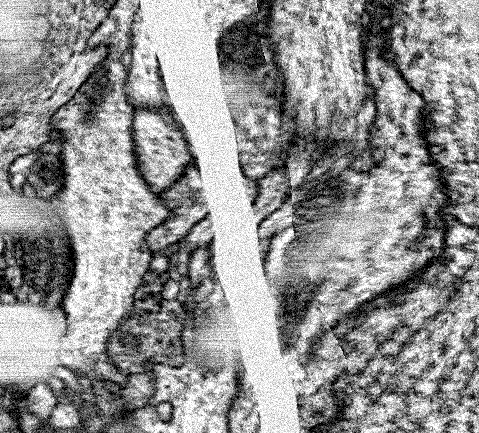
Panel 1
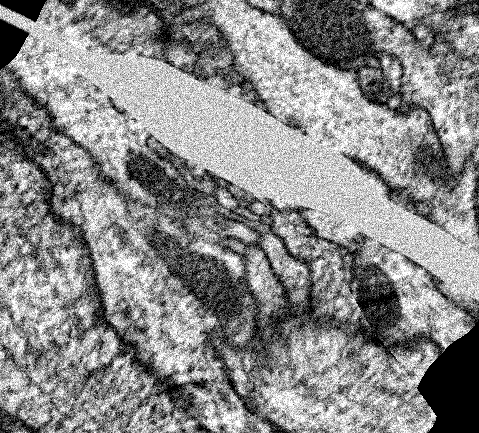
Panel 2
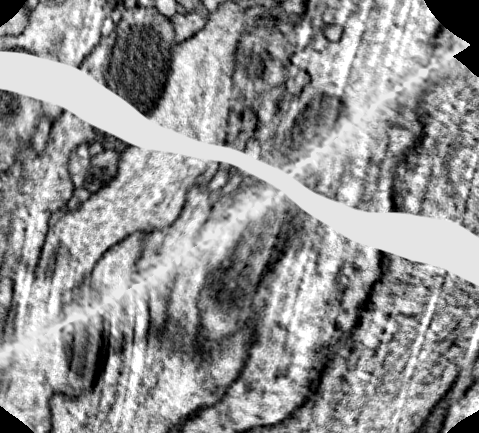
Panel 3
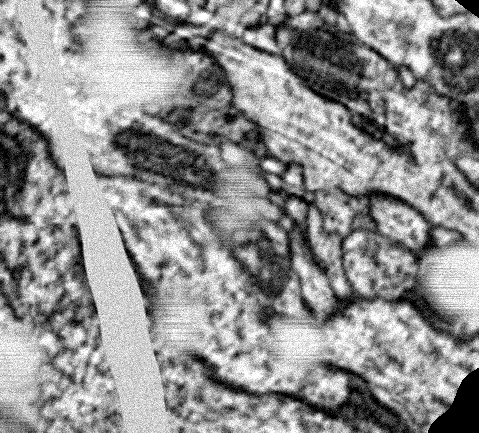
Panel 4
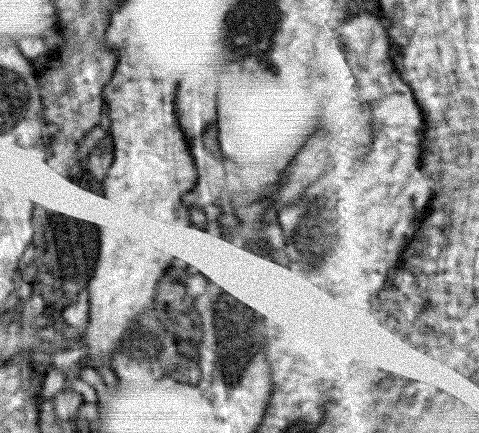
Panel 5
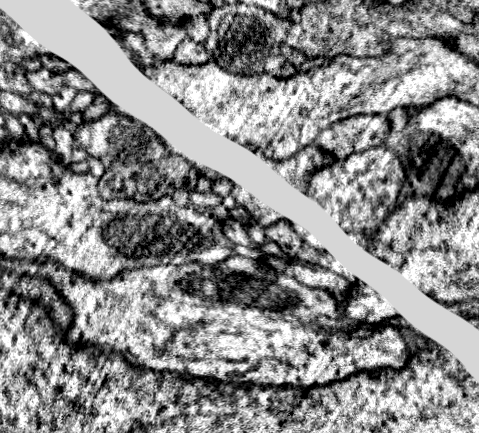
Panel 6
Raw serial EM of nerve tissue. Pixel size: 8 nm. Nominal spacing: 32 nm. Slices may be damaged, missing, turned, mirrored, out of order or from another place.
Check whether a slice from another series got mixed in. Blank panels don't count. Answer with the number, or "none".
none

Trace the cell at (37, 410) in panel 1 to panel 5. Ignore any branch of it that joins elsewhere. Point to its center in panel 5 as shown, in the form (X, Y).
(66, 402)

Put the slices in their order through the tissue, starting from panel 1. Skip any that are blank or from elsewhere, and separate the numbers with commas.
1, 2, 3, 4, 5, 6

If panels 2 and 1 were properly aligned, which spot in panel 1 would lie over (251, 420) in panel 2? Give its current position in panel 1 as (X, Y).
(378, 80)

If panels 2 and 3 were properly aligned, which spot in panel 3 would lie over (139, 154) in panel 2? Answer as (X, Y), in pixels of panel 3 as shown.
(323, 90)

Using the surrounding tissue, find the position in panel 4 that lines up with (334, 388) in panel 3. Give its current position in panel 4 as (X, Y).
(192, 377)

